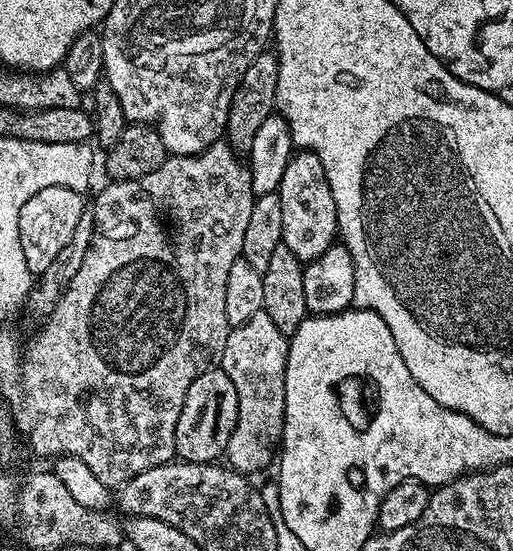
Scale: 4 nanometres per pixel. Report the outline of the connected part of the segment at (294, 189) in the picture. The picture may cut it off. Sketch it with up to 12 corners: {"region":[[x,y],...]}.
{"region":[[297,152],[279,187],[282,243],[302,262],[338,237],[318,155]]}

